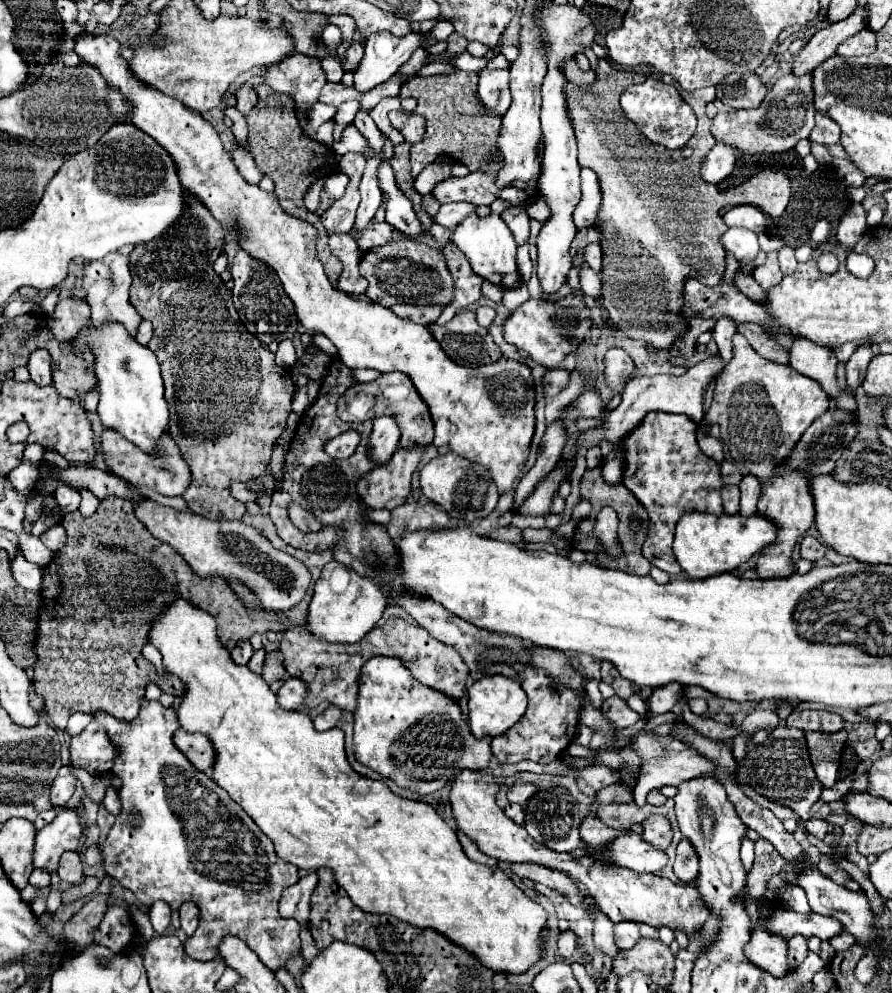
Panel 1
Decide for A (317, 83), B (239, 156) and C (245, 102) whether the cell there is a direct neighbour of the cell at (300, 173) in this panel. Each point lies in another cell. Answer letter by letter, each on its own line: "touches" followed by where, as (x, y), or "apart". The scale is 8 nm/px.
A: touches (292, 99)
B: touches (255, 162)
C: touches (256, 102)

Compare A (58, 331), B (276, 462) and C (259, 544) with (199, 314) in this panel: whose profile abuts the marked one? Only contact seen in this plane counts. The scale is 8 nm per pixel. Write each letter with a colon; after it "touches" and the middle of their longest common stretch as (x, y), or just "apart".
A: apart
B: touches (270, 458)
C: touches (210, 518)

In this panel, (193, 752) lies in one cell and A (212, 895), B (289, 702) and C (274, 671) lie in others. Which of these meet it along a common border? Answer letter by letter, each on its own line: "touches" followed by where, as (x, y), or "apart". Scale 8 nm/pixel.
A: touches (184, 754)
B: apart
C: apart

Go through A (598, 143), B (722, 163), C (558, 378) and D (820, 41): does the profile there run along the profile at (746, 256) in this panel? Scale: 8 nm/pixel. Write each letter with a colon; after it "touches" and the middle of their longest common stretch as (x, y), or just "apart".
A: touches (721, 239)
B: apart
C: apart
D: apart

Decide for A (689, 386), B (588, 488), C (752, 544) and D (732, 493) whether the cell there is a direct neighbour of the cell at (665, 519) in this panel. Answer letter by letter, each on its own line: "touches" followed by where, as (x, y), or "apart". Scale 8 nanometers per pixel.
A: touches (662, 411)
B: touches (632, 494)
C: touches (674, 534)
D: touches (721, 499)

